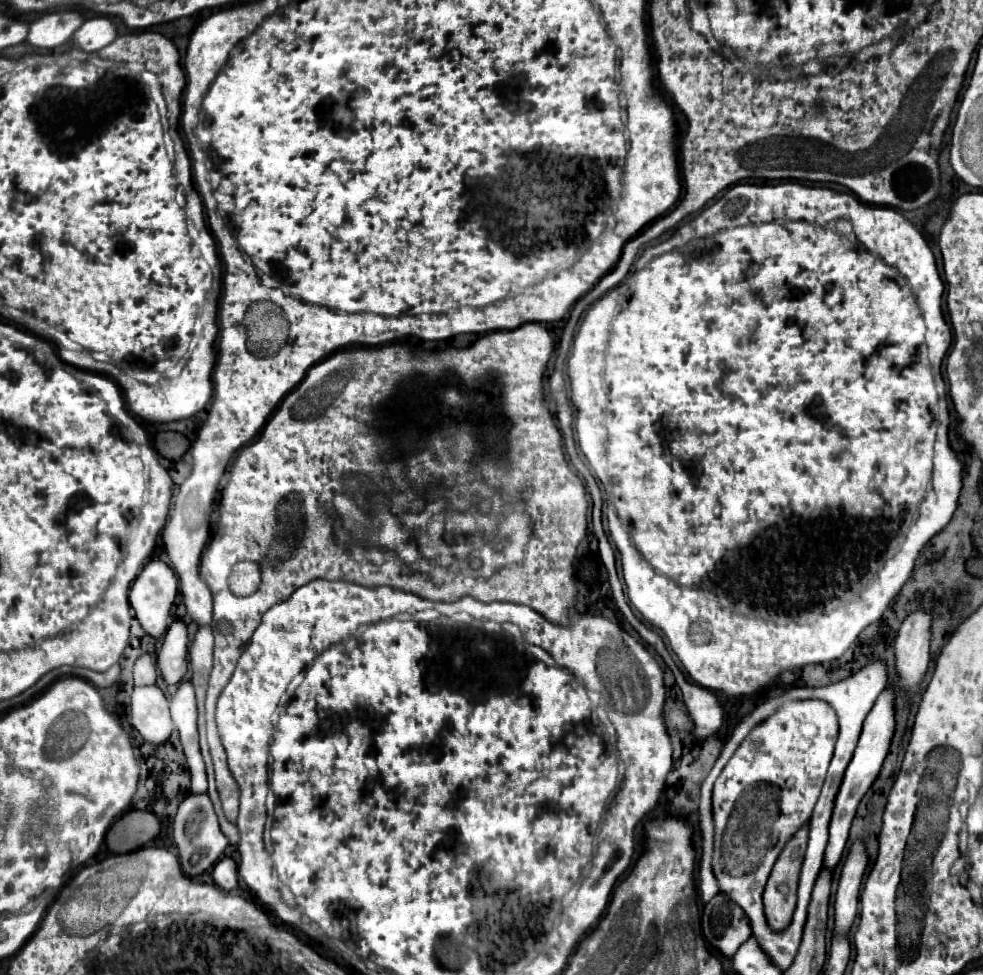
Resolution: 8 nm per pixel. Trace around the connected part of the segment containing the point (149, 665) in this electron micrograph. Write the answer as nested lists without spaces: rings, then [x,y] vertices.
[[[150,654],[140,656],[134,664],[134,686],[152,686],[156,684],[156,666]]]

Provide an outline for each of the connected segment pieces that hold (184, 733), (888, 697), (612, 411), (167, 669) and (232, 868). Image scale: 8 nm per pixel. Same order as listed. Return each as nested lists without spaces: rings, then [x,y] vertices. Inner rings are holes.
[[[182,682],[178,686],[178,692],[170,698],[170,712],[172,720],[180,732],[180,742],[184,748],[184,756],[188,762],[188,770],[192,776],[192,794],[204,794],[206,792],[206,770],[204,760],[198,746],[198,730],[196,730],[196,698],[194,688],[190,682]]]
[[[886,688],[878,696],[874,708],[870,710],[870,714],[864,720],[862,734],[860,734],[860,740],[856,744],[854,756],[852,756],[852,760],[850,760],[850,764],[848,764],[848,768],[844,772],[840,790],[836,794],[834,810],[832,810],[832,820],[830,820],[830,838],[828,838],[828,846],[826,846],[826,852],[824,852],[822,868],[834,870],[836,864],[840,862],[844,846],[846,846],[846,840],[848,840],[850,824],[852,824],[852,818],[856,814],[856,808],[858,808],[862,796],[868,792],[868,788],[872,786],[872,782],[876,780],[876,776],[878,776],[878,772],[882,768],[882,762],[884,762],[884,758],[888,754],[888,746],[890,746],[892,734],[894,734],[894,692],[892,692],[892,688]]]
[[[792,182],[778,184],[778,186],[746,183],[730,187],[720,200],[716,200],[712,206],[702,210],[688,224],[680,226],[678,232],[669,239],[647,247],[635,262],[633,271],[625,281],[586,312],[574,338],[572,356],[568,360],[568,376],[572,382],[572,402],[576,404],[578,410],[576,416],[578,446],[590,462],[588,470],[594,476],[600,494],[605,495],[606,498],[606,501],[602,499],[602,506],[600,506],[602,512],[600,520],[602,520],[604,534],[614,550],[616,574],[622,584],[624,596],[626,596],[624,590],[626,584],[626,592],[632,606],[650,624],[654,624],[666,634],[670,648],[676,652],[690,678],[702,688],[716,694],[724,694],[726,698],[752,698],[766,686],[770,686],[786,670],[796,670],[808,664],[822,664],[840,658],[866,626],[882,618],[890,600],[900,592],[904,582],[910,578],[914,562],[924,550],[924,546],[930,542],[932,536],[936,536],[950,522],[962,488],[962,462],[956,458],[956,454],[948,444],[950,415],[946,397],[947,385],[941,375],[941,364],[942,358],[946,356],[952,344],[952,332],[942,316],[942,292],[944,292],[944,284],[938,276],[932,250],[928,248],[926,240],[916,230],[916,226],[900,211],[886,206],[866,206],[854,194],[836,192],[830,188],[812,188]],[[832,220],[848,220],[852,224],[852,232],[856,234],[858,242],[862,242],[868,250],[862,244],[848,240],[848,236],[840,232],[822,228]],[[606,386],[608,386],[608,418],[606,418]],[[894,540],[896,540],[896,556],[892,556],[890,560],[886,552],[890,550],[890,544]]]
[[[176,620],[168,628],[156,662],[158,662],[164,682],[168,686],[182,682],[182,678],[188,670],[188,636],[186,636],[184,622]]]
[[[222,858],[212,870],[214,884],[222,890],[236,890],[238,888],[238,872],[236,872],[236,862],[232,858]]]

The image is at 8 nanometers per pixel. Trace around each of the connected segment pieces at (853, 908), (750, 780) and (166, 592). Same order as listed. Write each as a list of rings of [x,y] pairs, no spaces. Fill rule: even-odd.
[[[856,840],[840,874],[834,902],[834,934],[844,936],[852,928],[858,914],[862,876],[868,866],[868,854],[862,840]]]
[[[794,700],[752,730],[714,784],[712,872],[720,892],[738,904],[748,920],[752,920],[752,908],[762,908],[764,884],[780,850],[810,820],[834,744],[836,712],[818,700]],[[746,866],[752,870],[742,870]]]
[[[160,560],[146,564],[134,580],[130,588],[130,604],[138,622],[150,636],[160,638],[166,632],[176,596],[178,578],[174,570]]]

